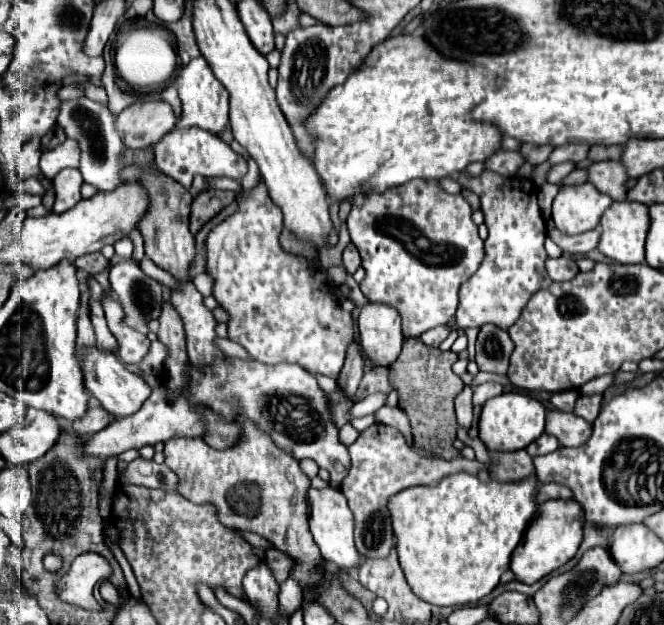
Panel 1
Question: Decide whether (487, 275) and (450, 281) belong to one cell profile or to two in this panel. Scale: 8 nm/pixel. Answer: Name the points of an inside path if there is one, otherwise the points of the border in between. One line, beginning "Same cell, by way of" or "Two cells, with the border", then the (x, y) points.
Two cells, with the border (417, 338), (419, 335), (433, 329), (433, 327), (453, 321), (457, 312), (458, 294), (462, 284), (479, 270), (485, 258), (484, 242)

